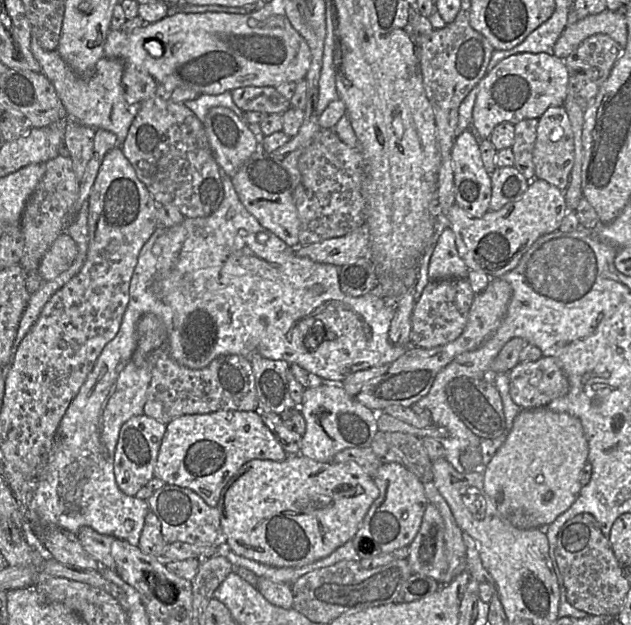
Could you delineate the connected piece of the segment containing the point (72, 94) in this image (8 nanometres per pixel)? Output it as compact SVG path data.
M34 37L31 38L31 52L41 66L41 73L53 84L67 115L82 125L114 133L117 146L120 147L141 106L138 102L128 103L122 94L121 80L126 67L124 61L120 58L103 57L93 71L84 76L71 69L57 50L43 49Z

